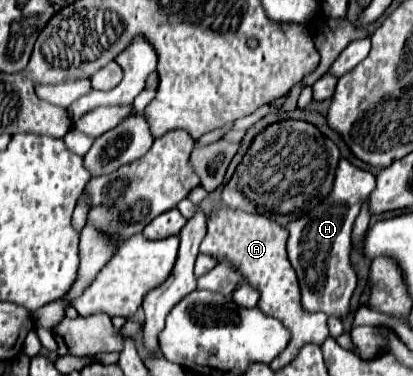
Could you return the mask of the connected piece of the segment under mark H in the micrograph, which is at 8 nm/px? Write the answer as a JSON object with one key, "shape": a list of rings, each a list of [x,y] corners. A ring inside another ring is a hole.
{"shape":[[[341,159],[335,185],[331,195],[321,201],[315,209],[311,209],[303,219],[291,221],[287,225],[289,231],[289,243],[287,253],[293,269],[297,271],[299,287],[301,287],[301,305],[305,311],[323,311],[325,315],[335,315],[343,319],[351,311],[351,295],[357,285],[355,271],[349,263],[351,253],[351,231],[353,223],[357,219],[357,213],[361,209],[361,203],[369,197],[369,193],[375,189],[375,175],[357,169],[347,159]]]}

